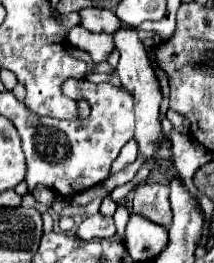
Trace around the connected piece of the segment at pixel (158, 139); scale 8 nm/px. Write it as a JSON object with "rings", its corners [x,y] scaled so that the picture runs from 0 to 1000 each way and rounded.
{"rings":[[[570,87],[570,110],[551,110],[551,118],[533,125],[533,163],[542,163],[542,186],[561,194],[561,240],[551,240],[551,255],[542,255],[542,285],[561,293],[570,331],[598,338],[598,346],[617,354],[617,369],[626,369],[626,437],[636,437],[626,529],[636,529],[636,544],[645,544],[645,597],[636,597],[626,620],[589,627],[561,658],[542,658],[542,665],[523,665],[514,681],[495,681],[486,703],[458,703],[458,711],[439,711],[439,719],[411,719],[411,726],[393,726],[393,734],[364,734],[364,741],[336,757],[336,779],[402,779],[430,749],[449,749],[449,741],[458,741],[458,749],[486,749],[486,741],[495,741],[505,726],[523,726],[533,711],[617,688],[626,665],[654,650],[654,635],[664,635],[682,612],[701,612],[701,605],[720,605],[720,620],[738,627],[738,643],[766,643],[766,658],[785,658],[794,681],[822,673],[813,650],[804,650],[804,635],[813,635],[813,612],[804,612],[804,544],[785,536],[785,521],[766,513],[757,475],[748,475],[748,384],[757,384],[748,316],[738,316],[738,300],[729,300],[729,278],[720,278],[701,232],[692,232],[682,186],[673,186],[664,156],[645,148],[636,110],[617,110],[617,103],[579,95],[579,87]]]}

